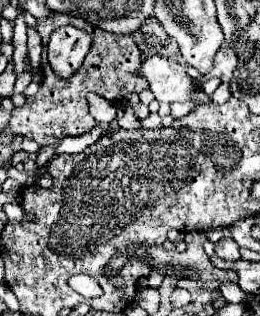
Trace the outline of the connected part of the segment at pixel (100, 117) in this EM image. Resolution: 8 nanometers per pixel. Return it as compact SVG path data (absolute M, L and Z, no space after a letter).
M88 93L88 105L90 105L90 115L98 123L112 123L116 119L116 105L106 101L104 97L96 93Z

